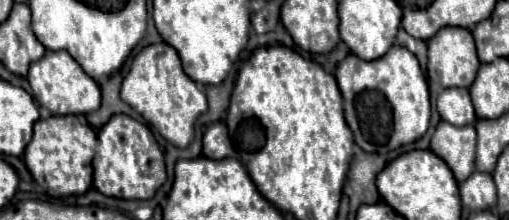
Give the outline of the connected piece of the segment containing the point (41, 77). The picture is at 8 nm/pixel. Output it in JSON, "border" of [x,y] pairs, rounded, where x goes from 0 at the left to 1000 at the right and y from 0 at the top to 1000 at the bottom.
{"border":[[[126,227],[90,236],[83,273],[59,291],[55,373],[63,427],[79,482],[102,518],[177,518],[196,482],[196,400],[193,382],[157,309],[157,291]]]}

